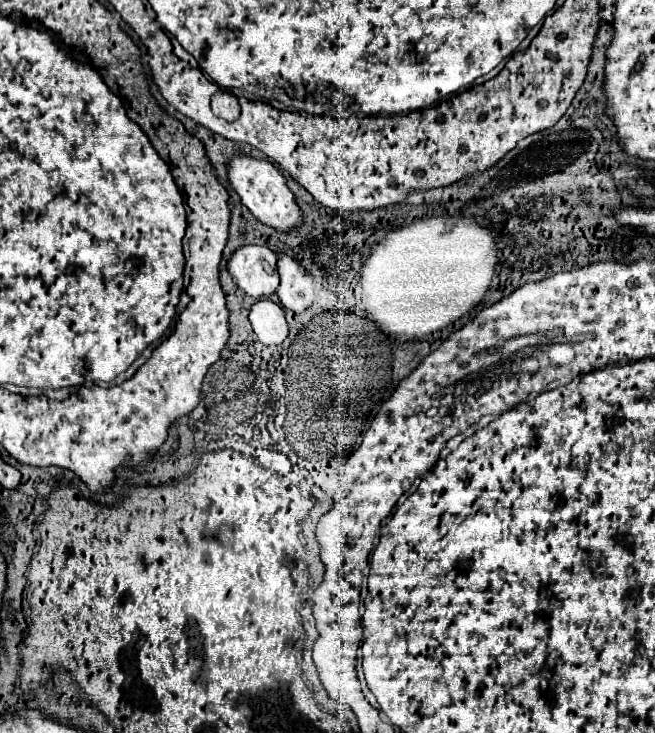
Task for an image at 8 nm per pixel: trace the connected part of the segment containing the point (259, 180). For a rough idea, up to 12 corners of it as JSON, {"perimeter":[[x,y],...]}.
{"perimeter":[[228,158],[228,180],[260,222],[302,222],[284,176],[266,160]]}

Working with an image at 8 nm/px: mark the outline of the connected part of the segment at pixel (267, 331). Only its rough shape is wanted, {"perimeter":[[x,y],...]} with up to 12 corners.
{"perimeter":[[270,298],[250,308],[258,340],[278,346],[288,336],[280,304]]}

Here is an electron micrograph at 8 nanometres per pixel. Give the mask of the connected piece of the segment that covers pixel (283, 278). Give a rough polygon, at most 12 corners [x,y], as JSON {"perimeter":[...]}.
{"perimeter":[[278,254],[284,308],[304,312],[316,300],[312,276],[288,254]]}

